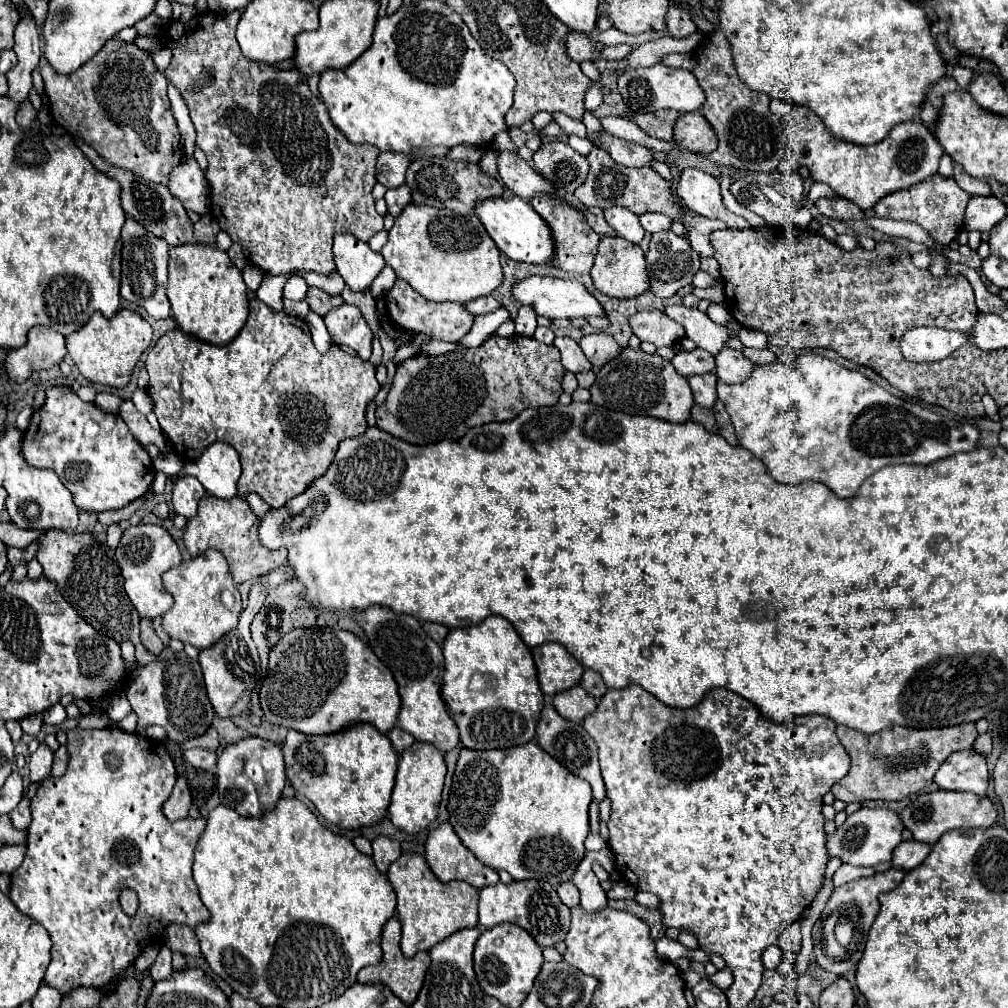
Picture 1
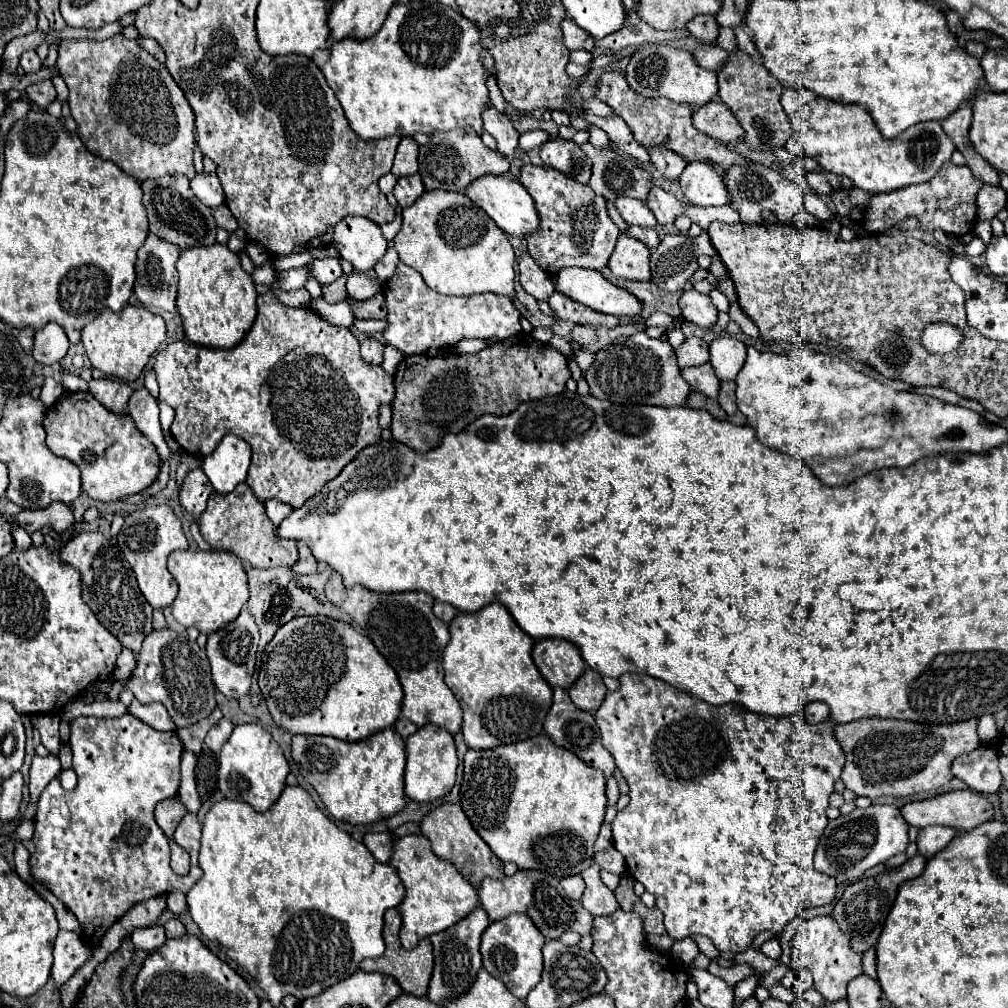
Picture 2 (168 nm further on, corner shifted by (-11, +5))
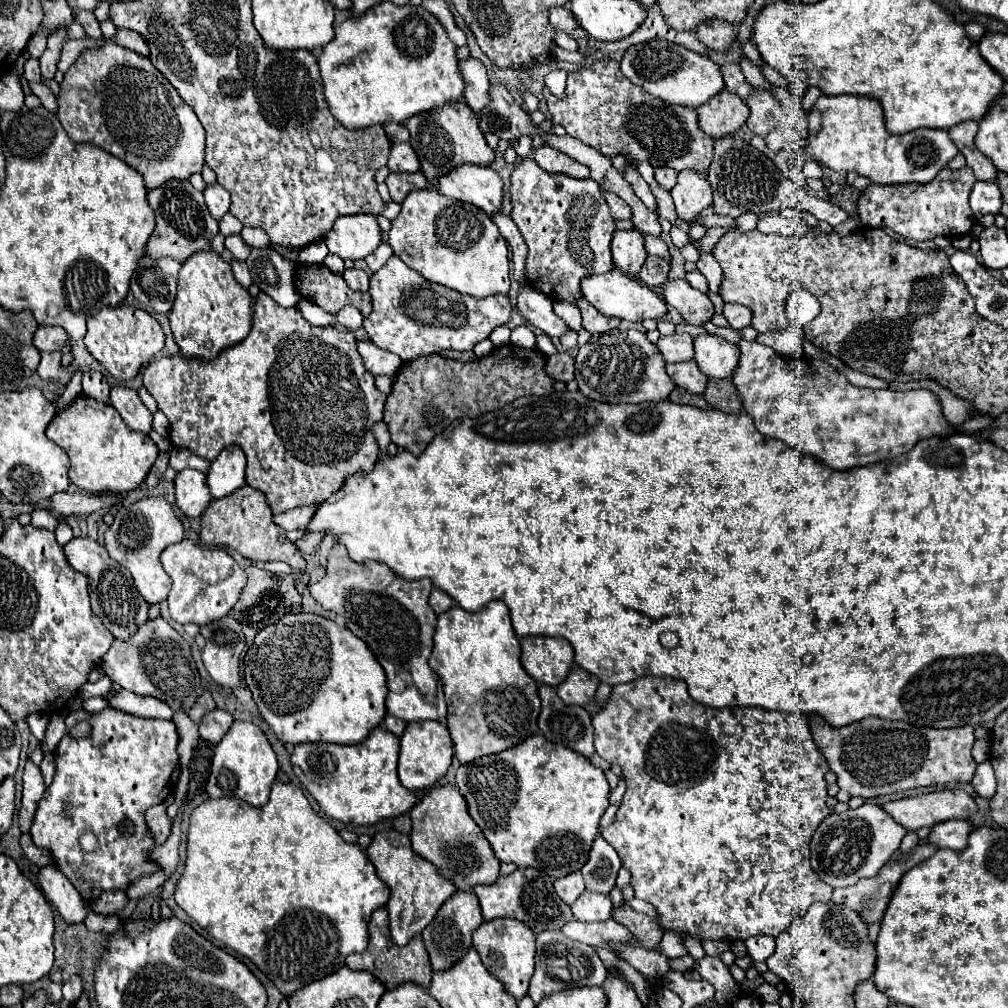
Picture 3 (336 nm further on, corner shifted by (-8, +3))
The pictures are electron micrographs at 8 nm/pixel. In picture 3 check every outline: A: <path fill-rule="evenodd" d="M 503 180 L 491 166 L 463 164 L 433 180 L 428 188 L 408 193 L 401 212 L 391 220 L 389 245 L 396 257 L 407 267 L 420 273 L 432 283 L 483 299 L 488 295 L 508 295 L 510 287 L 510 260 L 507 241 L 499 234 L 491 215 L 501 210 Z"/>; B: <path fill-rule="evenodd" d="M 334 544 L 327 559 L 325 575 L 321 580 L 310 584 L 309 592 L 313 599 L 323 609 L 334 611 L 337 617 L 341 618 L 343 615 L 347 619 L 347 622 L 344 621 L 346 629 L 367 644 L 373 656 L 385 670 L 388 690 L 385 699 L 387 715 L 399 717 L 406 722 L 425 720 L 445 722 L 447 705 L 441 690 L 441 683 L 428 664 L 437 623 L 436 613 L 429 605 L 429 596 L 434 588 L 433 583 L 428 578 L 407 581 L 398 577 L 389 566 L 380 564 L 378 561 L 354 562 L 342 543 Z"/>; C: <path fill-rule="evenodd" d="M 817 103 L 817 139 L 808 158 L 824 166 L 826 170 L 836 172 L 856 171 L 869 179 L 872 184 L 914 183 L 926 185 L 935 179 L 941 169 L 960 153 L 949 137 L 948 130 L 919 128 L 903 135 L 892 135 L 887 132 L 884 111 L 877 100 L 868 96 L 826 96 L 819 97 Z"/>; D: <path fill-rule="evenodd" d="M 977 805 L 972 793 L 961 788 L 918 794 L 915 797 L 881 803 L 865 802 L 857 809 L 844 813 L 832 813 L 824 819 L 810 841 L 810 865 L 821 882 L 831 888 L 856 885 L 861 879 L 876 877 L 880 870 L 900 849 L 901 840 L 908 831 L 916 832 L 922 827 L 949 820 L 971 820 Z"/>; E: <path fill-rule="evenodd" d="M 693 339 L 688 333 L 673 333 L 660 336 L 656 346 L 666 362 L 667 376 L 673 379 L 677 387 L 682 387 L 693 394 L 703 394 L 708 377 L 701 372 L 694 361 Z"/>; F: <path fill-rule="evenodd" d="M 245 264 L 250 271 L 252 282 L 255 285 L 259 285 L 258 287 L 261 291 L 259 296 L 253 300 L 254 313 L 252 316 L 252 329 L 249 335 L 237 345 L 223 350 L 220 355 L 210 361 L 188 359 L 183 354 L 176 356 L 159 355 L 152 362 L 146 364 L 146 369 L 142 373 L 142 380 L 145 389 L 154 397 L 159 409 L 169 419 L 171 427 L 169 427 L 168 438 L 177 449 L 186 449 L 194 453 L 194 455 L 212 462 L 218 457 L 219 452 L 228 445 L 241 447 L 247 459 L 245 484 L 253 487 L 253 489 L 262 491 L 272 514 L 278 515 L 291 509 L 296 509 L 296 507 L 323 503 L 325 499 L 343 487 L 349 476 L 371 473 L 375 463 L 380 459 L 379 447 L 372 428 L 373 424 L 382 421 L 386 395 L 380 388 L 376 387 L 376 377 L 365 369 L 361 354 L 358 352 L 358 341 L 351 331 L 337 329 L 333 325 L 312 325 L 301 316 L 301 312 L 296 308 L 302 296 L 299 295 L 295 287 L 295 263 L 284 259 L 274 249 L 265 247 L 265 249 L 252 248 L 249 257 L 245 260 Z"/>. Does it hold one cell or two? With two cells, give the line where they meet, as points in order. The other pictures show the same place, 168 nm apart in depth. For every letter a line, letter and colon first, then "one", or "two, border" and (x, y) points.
A: two, border (431, 185), (449, 198), (474, 204), (490, 215)
B: one
C: one
D: two, border (879, 802), (880, 808), (907, 831)
E: two, border (693, 359), (690, 358), (666, 364)
F: two, border (261, 292), (268, 294), (282, 306), (295, 306)

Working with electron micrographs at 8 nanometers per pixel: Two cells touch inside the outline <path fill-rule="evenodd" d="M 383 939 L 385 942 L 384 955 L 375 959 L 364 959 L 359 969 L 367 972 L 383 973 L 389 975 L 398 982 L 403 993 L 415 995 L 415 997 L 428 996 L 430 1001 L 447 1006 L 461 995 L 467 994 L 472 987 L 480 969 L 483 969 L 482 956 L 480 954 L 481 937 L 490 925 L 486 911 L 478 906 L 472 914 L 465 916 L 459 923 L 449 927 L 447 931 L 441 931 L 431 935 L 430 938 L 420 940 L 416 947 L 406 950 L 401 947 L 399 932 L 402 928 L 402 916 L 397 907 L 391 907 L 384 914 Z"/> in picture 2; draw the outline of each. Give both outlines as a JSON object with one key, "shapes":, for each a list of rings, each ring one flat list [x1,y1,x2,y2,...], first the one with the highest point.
{"shapes":[[[478,906,472,911,472,914,465,916,459,923,449,927,447,931,431,935,429,939,433,946,434,966,427,991,430,1001,445,1007,447,1002,467,994,468,988,474,984,478,972,483,969,480,944,482,934,489,925,488,914,481,906]],[[391,907,391,909,388,909,386,914,384,914,383,921,383,939,385,942,384,955,375,959,364,959,364,961,360,963,359,969,363,969,363,971,370,973,377,972,392,976,392,978,398,982,400,988,403,989,403,993,415,995,415,997,427,996,434,966,432,942,429,938,424,938,419,941,416,947,410,950,403,949,399,939,399,932,402,928,402,916,397,907]]]}

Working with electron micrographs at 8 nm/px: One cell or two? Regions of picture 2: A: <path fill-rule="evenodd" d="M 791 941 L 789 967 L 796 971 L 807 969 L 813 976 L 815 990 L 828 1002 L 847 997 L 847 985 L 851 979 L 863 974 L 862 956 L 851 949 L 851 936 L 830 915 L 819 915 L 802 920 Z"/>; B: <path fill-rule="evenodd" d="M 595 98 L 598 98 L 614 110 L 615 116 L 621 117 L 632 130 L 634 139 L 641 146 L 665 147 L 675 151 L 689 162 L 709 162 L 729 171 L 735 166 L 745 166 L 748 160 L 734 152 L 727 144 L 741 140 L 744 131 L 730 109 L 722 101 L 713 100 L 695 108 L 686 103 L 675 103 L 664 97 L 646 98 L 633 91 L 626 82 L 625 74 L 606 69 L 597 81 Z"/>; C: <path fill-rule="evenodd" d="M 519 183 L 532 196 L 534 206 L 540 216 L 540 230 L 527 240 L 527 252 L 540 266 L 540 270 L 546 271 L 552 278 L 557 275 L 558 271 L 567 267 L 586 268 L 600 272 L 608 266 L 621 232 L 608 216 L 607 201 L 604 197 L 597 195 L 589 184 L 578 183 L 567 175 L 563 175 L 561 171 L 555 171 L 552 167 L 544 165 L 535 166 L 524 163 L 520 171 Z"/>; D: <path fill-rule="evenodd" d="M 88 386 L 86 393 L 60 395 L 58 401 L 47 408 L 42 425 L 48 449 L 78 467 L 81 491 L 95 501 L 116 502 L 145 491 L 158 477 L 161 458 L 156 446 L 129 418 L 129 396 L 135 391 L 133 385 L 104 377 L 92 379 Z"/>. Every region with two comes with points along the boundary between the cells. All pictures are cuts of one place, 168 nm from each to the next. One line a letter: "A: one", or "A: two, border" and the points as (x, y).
A: one
B: two, border (695, 108), (691, 114), (693, 125), (701, 132), (726, 144)
C: one
D: two, border (88, 392), (91, 392), (110, 410), (128, 415)

